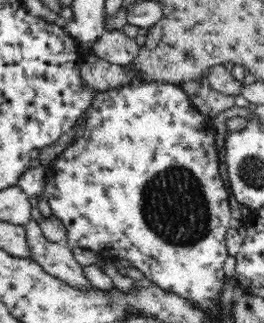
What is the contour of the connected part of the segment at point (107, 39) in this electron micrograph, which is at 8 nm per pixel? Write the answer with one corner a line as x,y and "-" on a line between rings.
122,30
104,31
104,34
88,48
87,57
101,58
113,65
127,66
138,56
139,49
135,39
128,37

